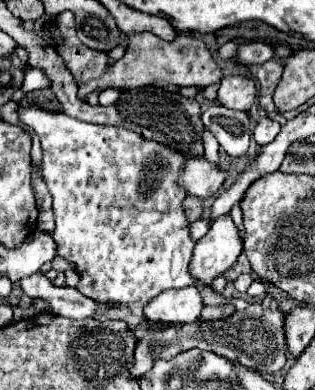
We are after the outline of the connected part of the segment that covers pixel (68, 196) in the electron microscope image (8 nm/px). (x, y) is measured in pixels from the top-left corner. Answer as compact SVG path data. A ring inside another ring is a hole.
M39 106L17 110L19 120L29 126L41 140L43 148L43 180L53 196L57 254L75 264L81 276L77 290L101 304L115 302L119 308L101 312L97 320L123 320L131 328L141 324L143 306L157 294L169 288L195 286L201 290L205 306L235 306L235 310L249 308L245 298L225 298L213 292L207 284L195 280L189 272L195 242L189 236L189 222L183 214L185 190L177 186L177 176L185 156L159 142L145 140L135 132L113 126L97 126L67 116L65 112L47 112Z

